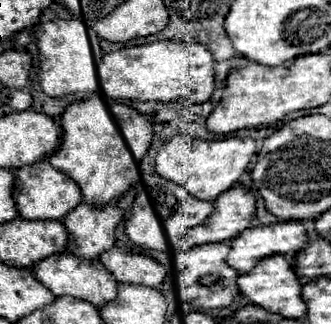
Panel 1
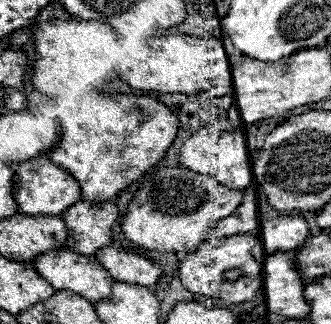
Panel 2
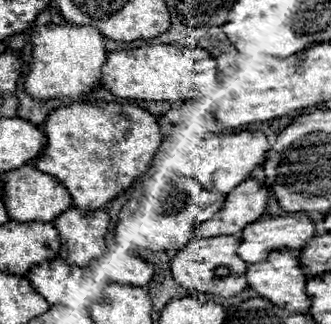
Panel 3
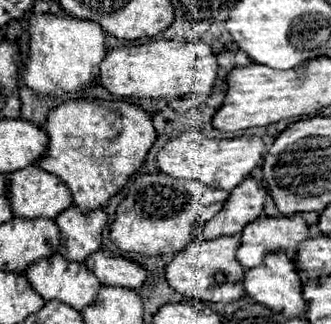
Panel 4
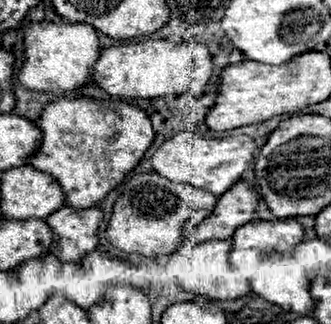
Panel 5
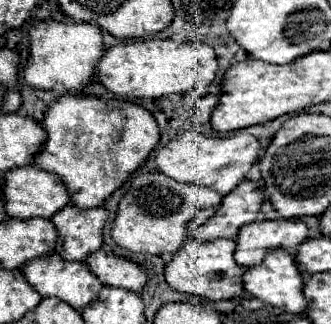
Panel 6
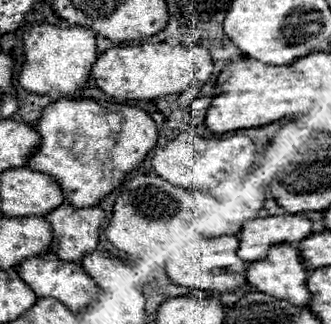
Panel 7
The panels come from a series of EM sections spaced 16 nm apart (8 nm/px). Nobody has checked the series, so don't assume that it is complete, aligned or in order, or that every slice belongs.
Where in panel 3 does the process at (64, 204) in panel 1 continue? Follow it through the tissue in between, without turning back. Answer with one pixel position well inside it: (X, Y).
(29, 195)

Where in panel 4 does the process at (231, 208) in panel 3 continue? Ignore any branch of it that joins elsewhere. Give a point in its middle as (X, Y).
(246, 203)

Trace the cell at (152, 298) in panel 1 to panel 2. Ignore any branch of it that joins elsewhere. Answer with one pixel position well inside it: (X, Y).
(131, 315)

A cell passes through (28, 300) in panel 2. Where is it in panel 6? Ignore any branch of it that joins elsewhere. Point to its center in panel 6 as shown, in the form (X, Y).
(0, 296)

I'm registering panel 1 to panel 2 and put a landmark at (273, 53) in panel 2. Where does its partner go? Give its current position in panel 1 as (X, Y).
(275, 58)

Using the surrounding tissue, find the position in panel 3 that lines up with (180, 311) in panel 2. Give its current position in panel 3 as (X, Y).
(174, 308)

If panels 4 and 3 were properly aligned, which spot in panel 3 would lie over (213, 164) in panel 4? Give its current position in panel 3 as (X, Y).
(212, 163)

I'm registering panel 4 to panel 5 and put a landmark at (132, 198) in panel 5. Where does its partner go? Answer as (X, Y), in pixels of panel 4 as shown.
(136, 201)

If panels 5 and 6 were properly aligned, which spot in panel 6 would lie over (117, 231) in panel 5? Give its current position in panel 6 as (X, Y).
(123, 230)

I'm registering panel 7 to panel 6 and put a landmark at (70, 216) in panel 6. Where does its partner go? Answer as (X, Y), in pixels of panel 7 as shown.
(66, 215)

